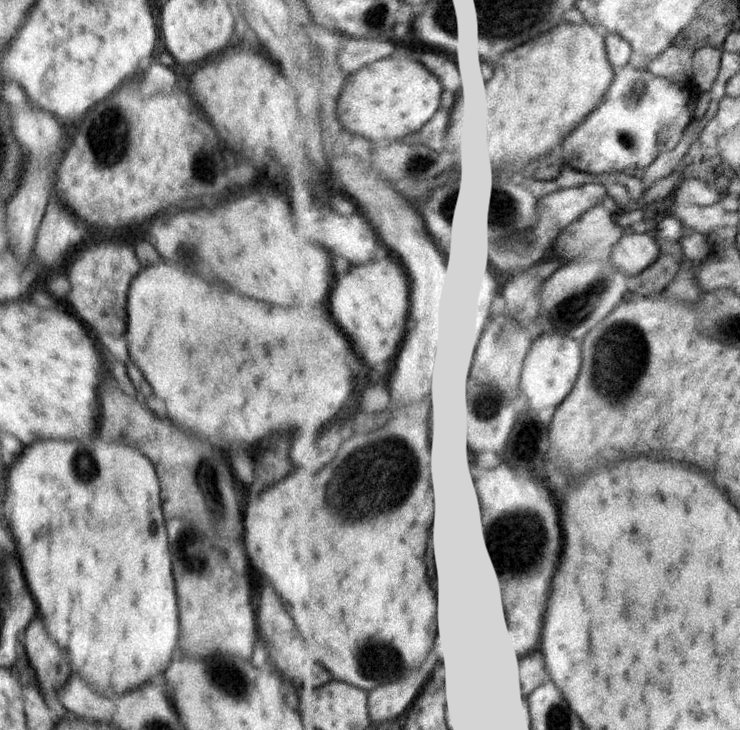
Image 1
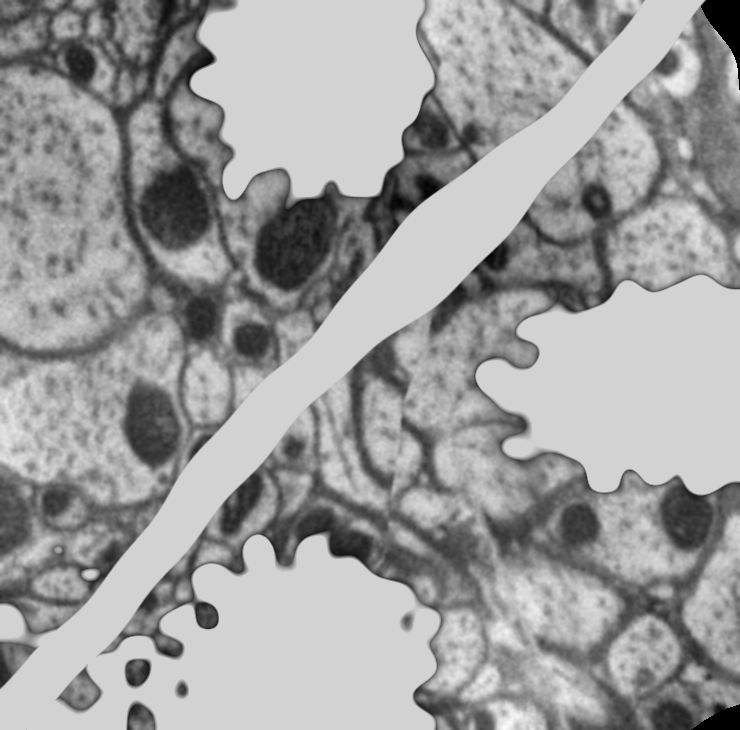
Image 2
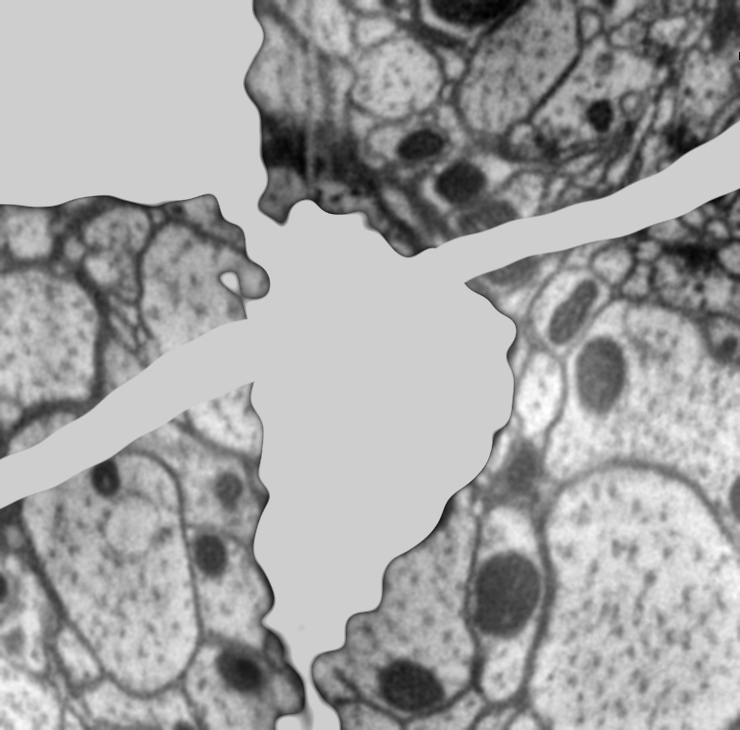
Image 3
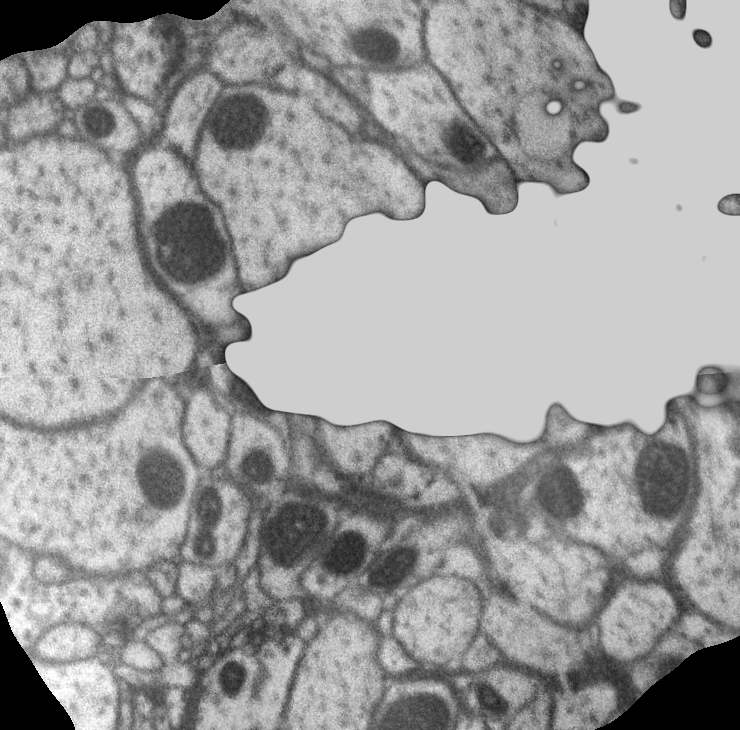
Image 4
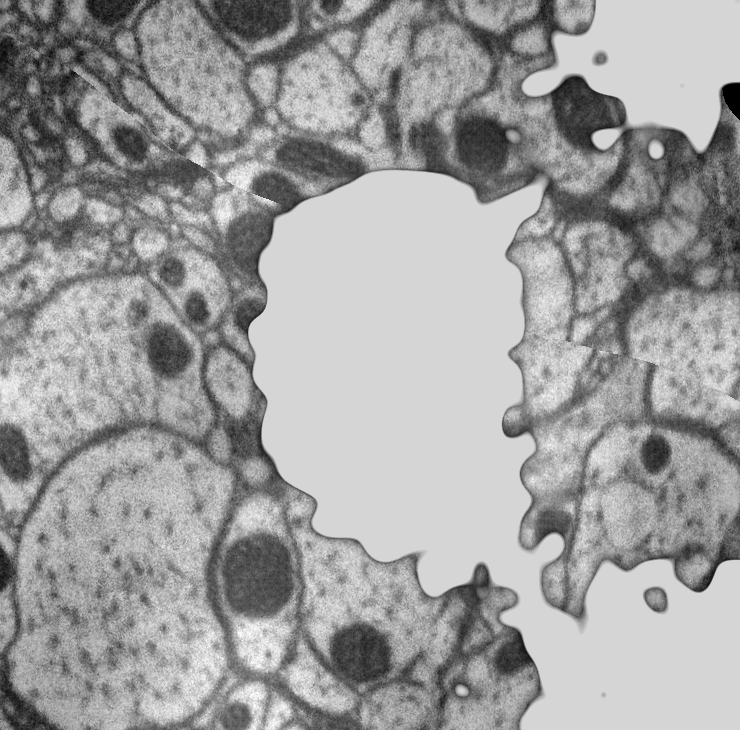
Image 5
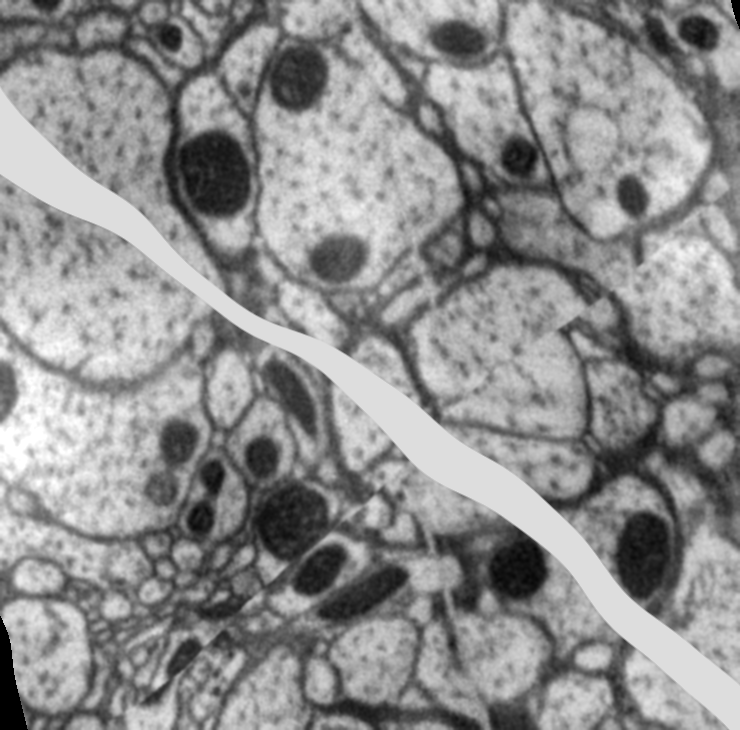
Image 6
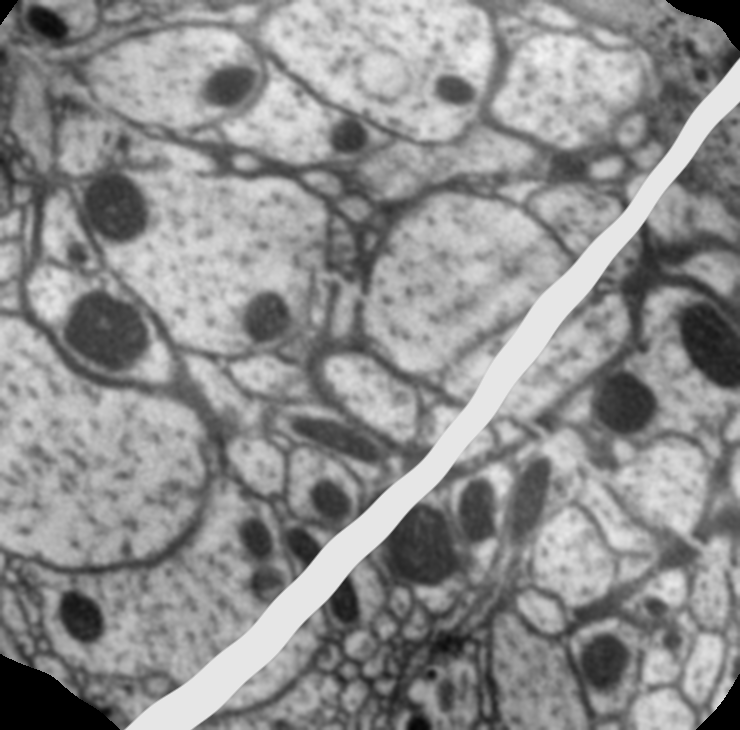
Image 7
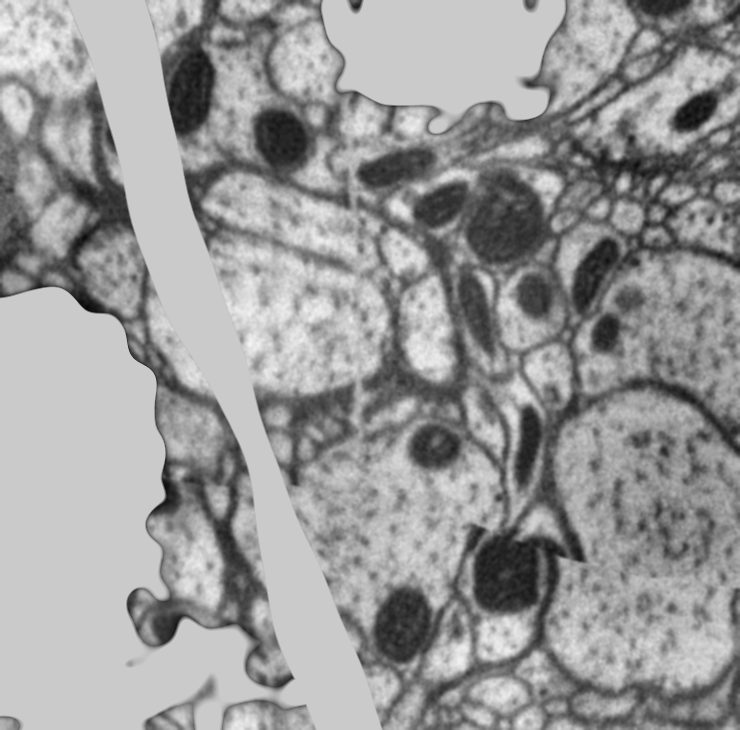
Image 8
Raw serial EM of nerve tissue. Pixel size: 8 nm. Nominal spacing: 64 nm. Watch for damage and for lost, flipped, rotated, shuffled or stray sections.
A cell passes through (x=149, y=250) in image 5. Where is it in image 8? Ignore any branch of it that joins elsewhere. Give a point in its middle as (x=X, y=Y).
(x=628, y=219)

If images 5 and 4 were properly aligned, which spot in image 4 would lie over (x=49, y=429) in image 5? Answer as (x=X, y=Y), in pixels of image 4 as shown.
(x=25, y=465)

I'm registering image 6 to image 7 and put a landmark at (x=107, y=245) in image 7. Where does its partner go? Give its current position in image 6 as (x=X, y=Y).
(x=269, y=106)

